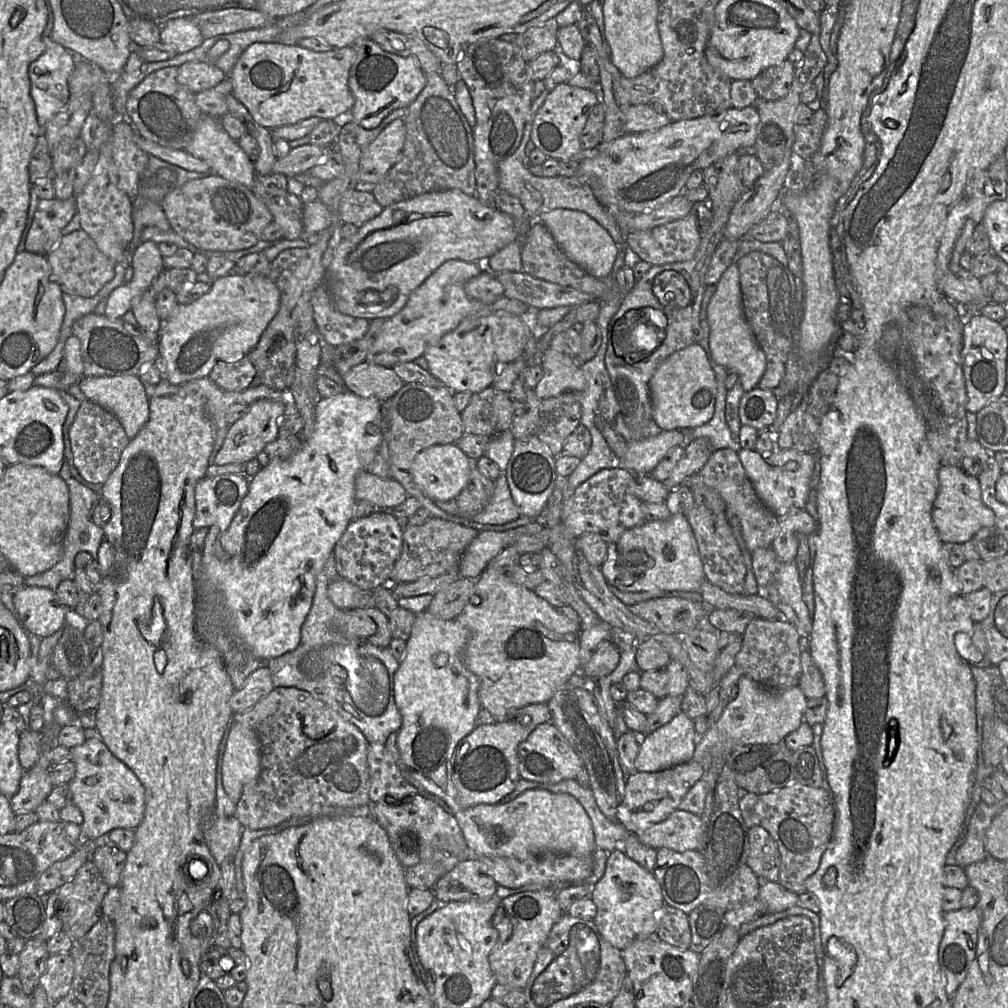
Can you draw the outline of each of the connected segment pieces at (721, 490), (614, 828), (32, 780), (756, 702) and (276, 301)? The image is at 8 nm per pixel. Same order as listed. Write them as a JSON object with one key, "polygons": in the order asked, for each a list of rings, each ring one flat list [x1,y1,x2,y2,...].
{"polygons":[[[732,449,714,451,703,468,698,473,686,478,681,485,688,486,691,489,692,486,701,482,720,494,726,505,726,516,729,523,730,515,738,520,742,538,751,553,758,548,772,547,772,543,779,532,780,519,758,497,737,451]],[[520,778,515,789,501,802,512,801,529,789,542,789,551,793,566,793,576,798,591,819,595,846,606,852,615,850,618,842,625,841,628,834,631,833,617,820,608,819,599,809,591,788,582,787,576,779,565,779,556,784,546,784]],[[35,764,23,773,18,791,10,797,11,809,15,814,35,812,53,787,49,770]],[[742,676,737,685,737,697,727,704,718,722,704,735,698,736,692,760,699,763,705,772,712,764,725,764,728,757,741,746,784,741,804,720,808,699,799,686,771,691,747,676]],[[228,274,215,279,210,290,190,304,177,304,169,319,163,322,159,352,164,377,172,384,208,377,218,361,233,362,247,355,275,317,280,306,280,292,268,277,259,274]]]}

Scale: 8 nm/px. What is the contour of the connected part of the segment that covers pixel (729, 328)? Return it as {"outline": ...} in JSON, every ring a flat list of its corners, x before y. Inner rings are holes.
{"outline":[[732,262,716,284,716,290,707,307,710,327,709,346,713,359,727,371,736,372,745,393,758,387,766,369,766,356,746,321,738,264]]}

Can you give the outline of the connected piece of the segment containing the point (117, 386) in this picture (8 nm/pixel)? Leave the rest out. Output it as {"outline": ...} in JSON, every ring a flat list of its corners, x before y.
{"outline":[[83,376,78,386,84,396,112,412,124,427,129,439,133,439,143,428,149,418,149,398,143,382,138,376]]}

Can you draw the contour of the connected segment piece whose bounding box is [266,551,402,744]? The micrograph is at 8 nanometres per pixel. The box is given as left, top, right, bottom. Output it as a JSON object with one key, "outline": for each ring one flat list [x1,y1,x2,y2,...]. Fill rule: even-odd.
{"outline":[[333,551,322,570,316,577,315,593,312,606,301,627,301,639,295,650,266,661,271,679,276,687,295,687,305,690,314,698,324,702,337,712,343,719,354,724,369,743,384,743,393,732,402,726,402,716,395,704,393,695,394,674,399,662,389,648,374,646,367,642,351,640,332,629,332,620,338,608,328,597,327,588,331,581,338,577]]}

